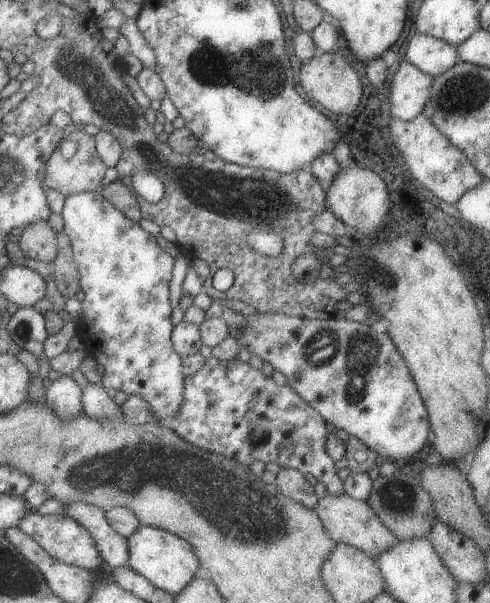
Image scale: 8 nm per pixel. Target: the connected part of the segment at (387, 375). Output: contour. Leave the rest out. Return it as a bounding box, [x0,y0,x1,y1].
[235,311,430,465]

